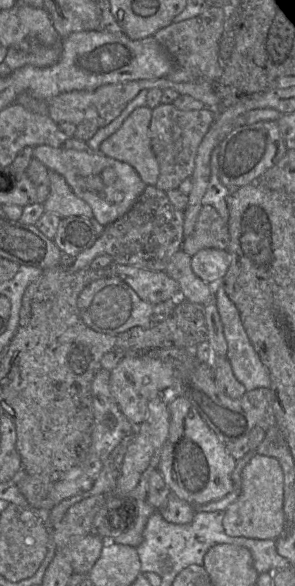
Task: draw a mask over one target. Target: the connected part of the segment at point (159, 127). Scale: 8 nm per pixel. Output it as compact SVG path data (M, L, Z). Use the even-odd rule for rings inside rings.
M162 103L152 110L149 137L160 167L155 186L166 192L177 189L186 178L192 176L198 147L213 124L216 112L208 107L201 110L182 111L173 104Z

